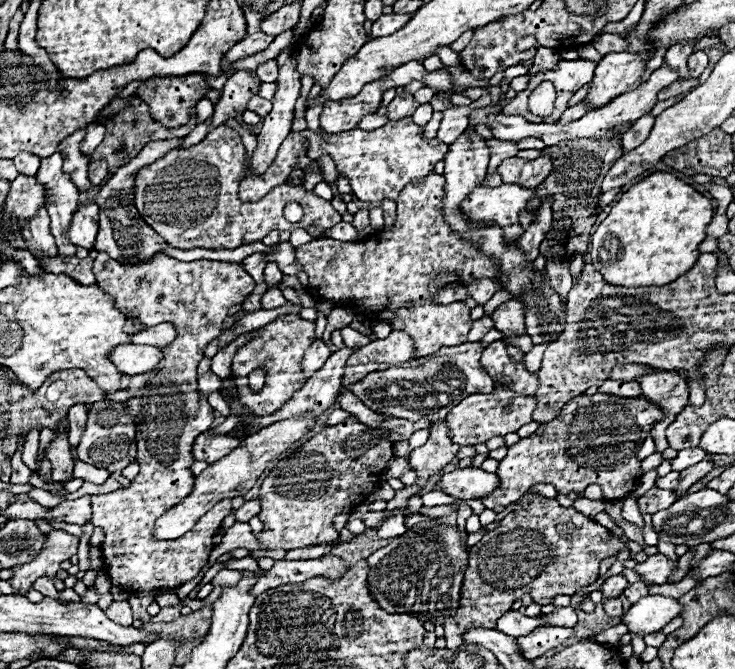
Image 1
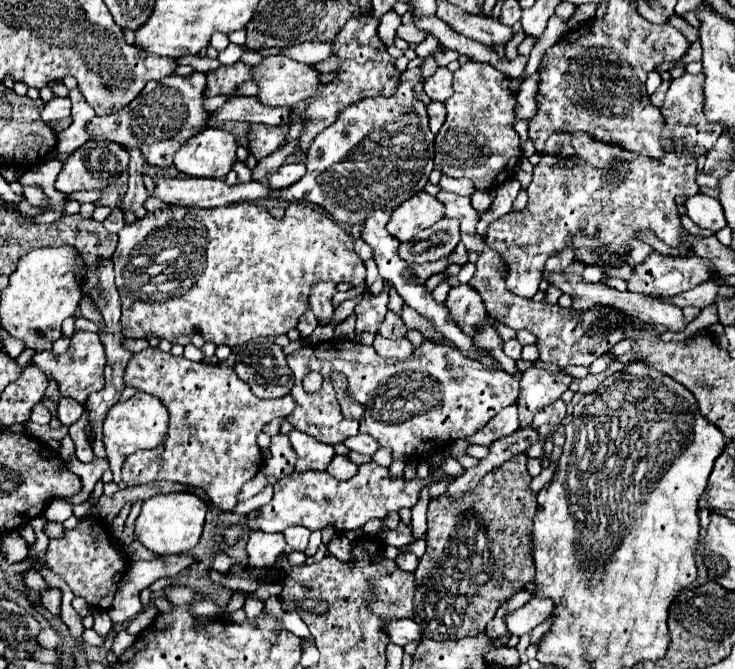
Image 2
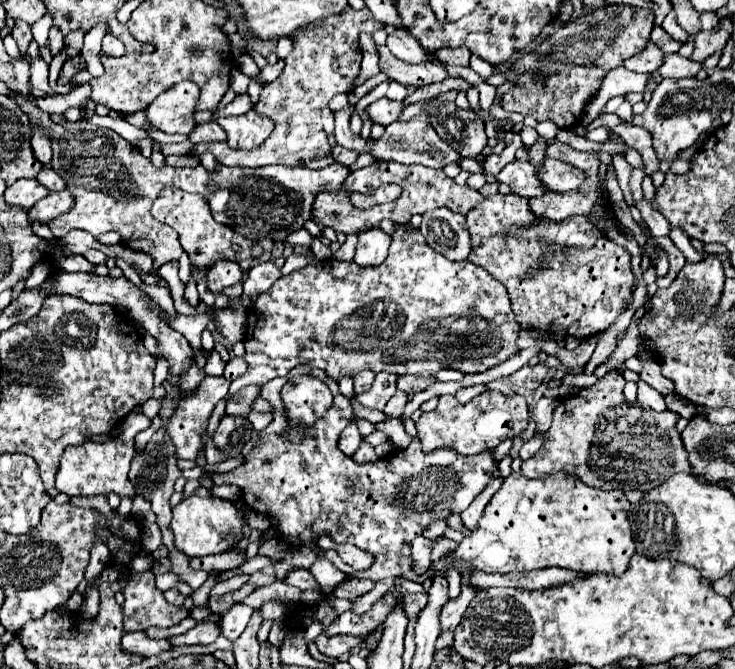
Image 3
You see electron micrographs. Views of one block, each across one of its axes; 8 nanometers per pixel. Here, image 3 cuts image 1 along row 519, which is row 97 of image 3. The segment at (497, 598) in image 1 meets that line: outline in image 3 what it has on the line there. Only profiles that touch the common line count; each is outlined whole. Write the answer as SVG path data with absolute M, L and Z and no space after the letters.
M606 4L588 16L578 16L572 24L548 36L538 48L512 64L510 78L514 72L516 88L502 96L502 108L506 112L534 116L538 122L552 120L558 128L572 126L574 120L582 116L590 98L598 92L602 78L612 68L622 66L622 60L648 46L652 26L652 10L630 4Z

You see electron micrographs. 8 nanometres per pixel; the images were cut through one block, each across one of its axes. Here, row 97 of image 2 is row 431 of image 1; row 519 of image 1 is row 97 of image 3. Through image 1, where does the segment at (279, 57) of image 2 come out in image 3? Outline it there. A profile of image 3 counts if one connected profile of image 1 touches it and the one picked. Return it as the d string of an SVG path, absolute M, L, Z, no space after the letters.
M180 82L158 96L146 110L148 120L168 134L188 134L194 128L196 104L200 98L198 84Z

